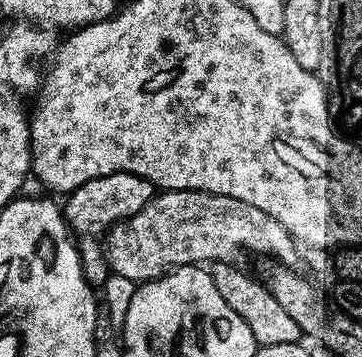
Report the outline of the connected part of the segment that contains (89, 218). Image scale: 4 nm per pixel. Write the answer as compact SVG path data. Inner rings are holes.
M114 173L101 175L101 179L89 179L89 183L81 183L72 193L66 194L67 205L62 206L63 215L76 238L99 237L102 238L111 226L126 217L137 215L145 203L154 199L157 190L141 175L132 173Z

